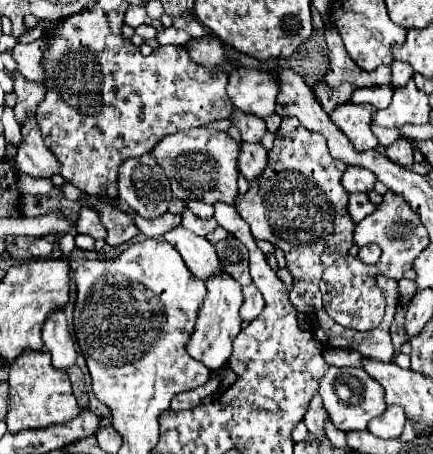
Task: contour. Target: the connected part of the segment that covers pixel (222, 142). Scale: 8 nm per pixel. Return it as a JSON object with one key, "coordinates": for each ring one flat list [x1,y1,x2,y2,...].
{"coordinates":[[207,127,179,131,175,135,167,135,167,139,161,139,151,153,155,161,163,167,173,197,181,201,199,199,203,203,227,203,235,205,235,199,239,195,237,191,237,157,241,153,241,143,229,137,227,131,215,131]]}

